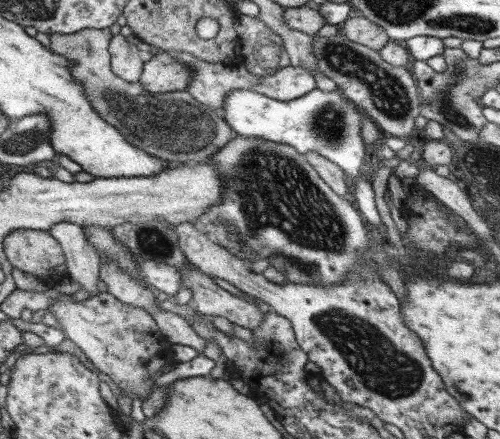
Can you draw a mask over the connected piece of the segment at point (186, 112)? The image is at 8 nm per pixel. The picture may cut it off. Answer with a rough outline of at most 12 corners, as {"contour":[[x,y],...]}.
{"contour":[[109,27],[49,35],[91,107],[133,147],[198,162],[237,136],[187,92],[111,72]]}

